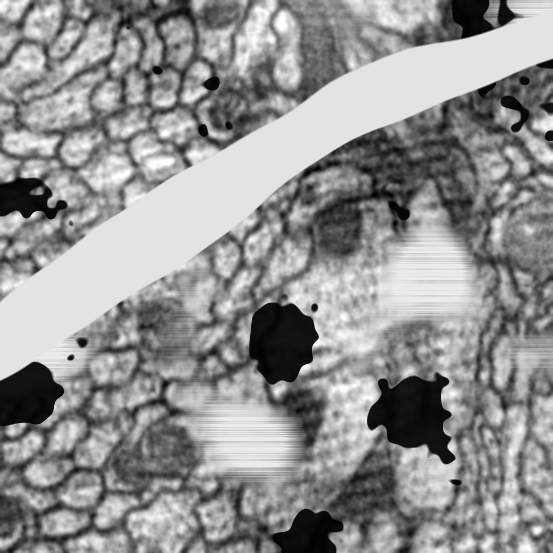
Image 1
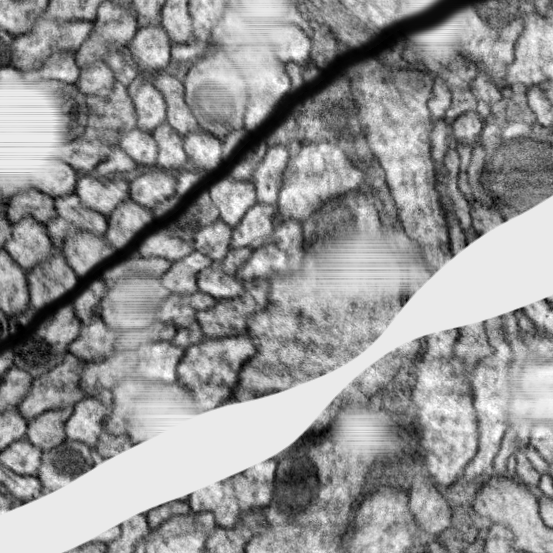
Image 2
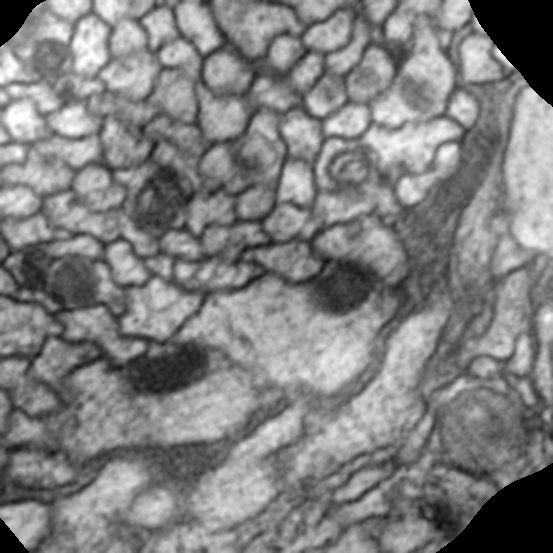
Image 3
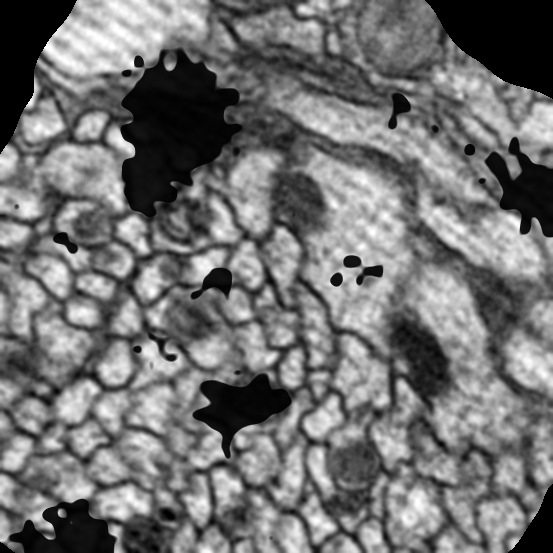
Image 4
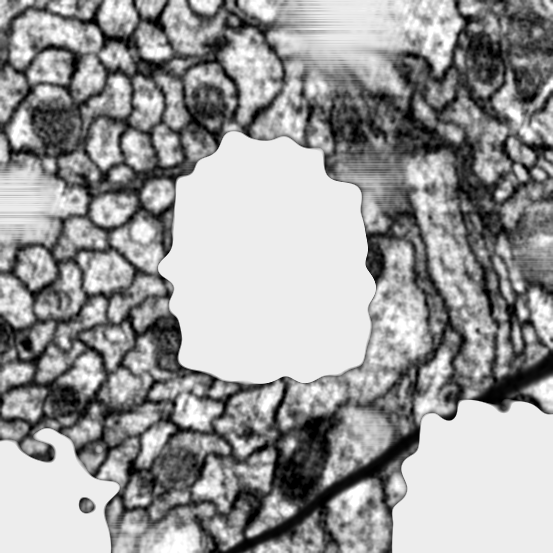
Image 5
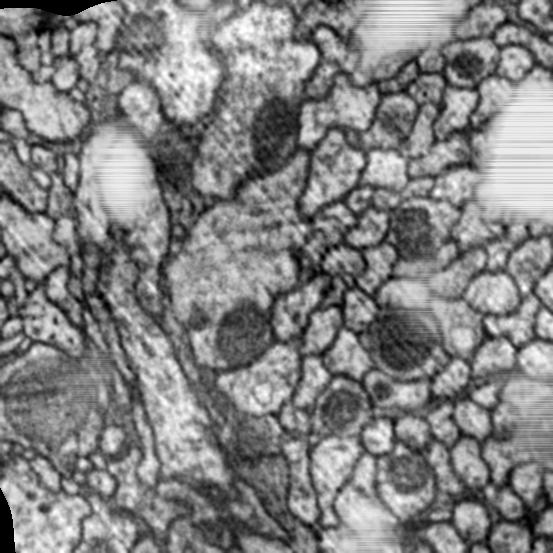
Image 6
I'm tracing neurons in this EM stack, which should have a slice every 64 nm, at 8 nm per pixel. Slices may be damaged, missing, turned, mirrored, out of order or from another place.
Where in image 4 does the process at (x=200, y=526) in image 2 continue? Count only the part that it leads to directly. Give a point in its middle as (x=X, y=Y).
(x=415, y=515)

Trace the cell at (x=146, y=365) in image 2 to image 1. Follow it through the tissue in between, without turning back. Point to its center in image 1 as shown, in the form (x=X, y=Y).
(x=192, y=396)

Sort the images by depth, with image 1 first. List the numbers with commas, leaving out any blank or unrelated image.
1, 3, 4, 5, 6, 2

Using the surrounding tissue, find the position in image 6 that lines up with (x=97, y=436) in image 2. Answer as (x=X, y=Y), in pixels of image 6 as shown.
(x=444, y=93)

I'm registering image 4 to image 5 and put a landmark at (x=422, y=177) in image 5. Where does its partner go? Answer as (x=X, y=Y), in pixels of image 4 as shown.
(x=272, y=99)

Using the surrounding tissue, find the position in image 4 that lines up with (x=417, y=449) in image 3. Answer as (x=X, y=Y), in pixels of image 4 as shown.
(x=432, y=88)

